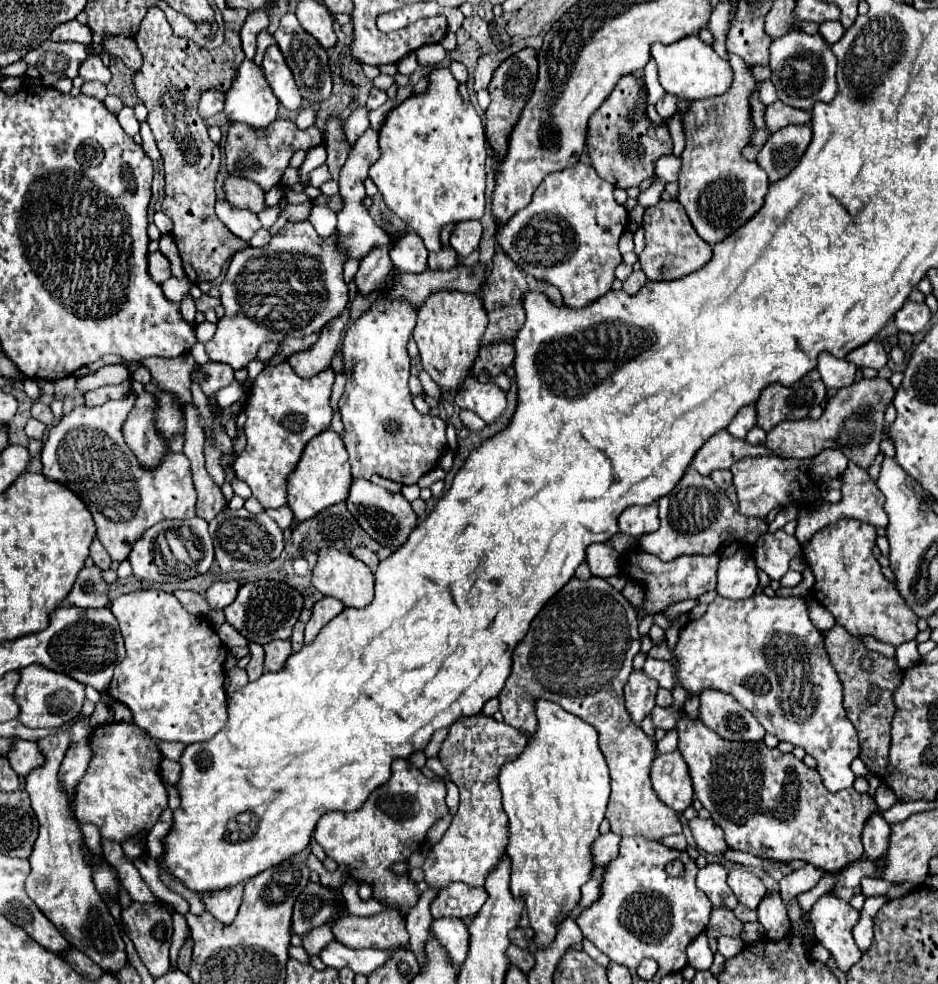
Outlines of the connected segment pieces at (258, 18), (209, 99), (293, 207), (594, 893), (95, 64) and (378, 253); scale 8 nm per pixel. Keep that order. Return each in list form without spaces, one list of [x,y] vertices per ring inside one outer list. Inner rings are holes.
[[[258,10],[258,12],[248,14],[248,18],[244,22],[244,28],[240,32],[242,48],[244,48],[246,58],[250,58],[250,60],[254,58],[254,52],[256,52],[256,36],[258,36],[258,32],[262,32],[266,28],[268,28],[268,14],[264,10]]]
[[[206,90],[206,92],[202,94],[198,112],[200,112],[202,118],[214,116],[214,114],[218,114],[218,112],[224,110],[224,102],[226,102],[224,92],[220,92],[220,90]]]
[[[304,202],[304,204],[290,204],[290,206],[282,206],[280,218],[270,227],[271,235],[275,235],[279,229],[286,225],[286,222],[300,222],[300,220],[308,220],[312,212],[312,202]]]
[[[592,878],[588,880],[584,886],[582,886],[582,896],[580,896],[580,906],[586,908],[590,906],[598,896],[600,896],[600,880],[598,878]]]
[[[90,56],[90,58],[86,58],[84,62],[82,62],[82,66],[80,66],[80,76],[84,78],[84,80],[98,80],[98,82],[102,82],[102,84],[108,84],[110,82],[110,70],[102,64],[102,60],[100,60],[100,56]]]
[[[386,246],[382,248],[374,248],[362,262],[360,262],[360,268],[354,276],[354,282],[356,282],[356,290],[358,294],[362,296],[370,296],[372,292],[376,292],[384,280],[388,278],[388,272],[392,268],[392,262],[388,258],[388,250]]]

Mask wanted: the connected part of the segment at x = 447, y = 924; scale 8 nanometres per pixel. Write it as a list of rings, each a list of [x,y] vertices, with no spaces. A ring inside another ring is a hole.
[[[440,918],[434,920],[430,926],[430,934],[444,946],[450,962],[460,966],[468,952],[468,932],[466,924],[458,918]]]

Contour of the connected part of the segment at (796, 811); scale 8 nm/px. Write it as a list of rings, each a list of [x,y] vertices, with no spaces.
[[[680,710],[680,716],[676,720],[676,728],[678,732],[678,750],[684,758],[684,762],[688,764],[690,768],[690,776],[692,776],[692,782],[694,782],[694,794],[696,798],[702,802],[702,806],[710,812],[710,818],[714,820],[714,824],[718,824],[724,834],[726,834],[726,844],[732,848],[732,850],[738,850],[738,852],[748,852],[748,854],[754,854],[754,856],[760,856],[760,858],[768,858],[768,860],[786,860],[786,862],[792,862],[792,860],[804,860],[806,864],[812,864],[820,870],[826,870],[826,872],[838,872],[842,868],[846,868],[848,864],[852,864],[854,860],[862,858],[862,830],[864,830],[864,822],[876,812],[876,802],[868,796],[868,794],[860,794],[856,792],[854,788],[846,790],[846,792],[838,792],[838,794],[832,794],[826,790],[826,786],[822,784],[822,778],[818,776],[818,770],[816,768],[808,768],[802,760],[798,760],[794,754],[784,754],[780,752],[778,748],[768,748],[762,740],[760,742],[730,742],[730,740],[724,740],[720,738],[716,732],[712,732],[704,722],[700,722],[700,718],[690,718],[684,710]]]

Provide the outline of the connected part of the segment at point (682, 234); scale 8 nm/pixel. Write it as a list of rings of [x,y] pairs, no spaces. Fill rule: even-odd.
[[[660,200],[656,206],[646,208],[644,212],[644,234],[646,234],[646,248],[640,254],[642,272],[648,280],[676,280],[686,274],[700,270],[710,258],[712,248],[694,232],[682,204],[678,200],[664,202]]]

